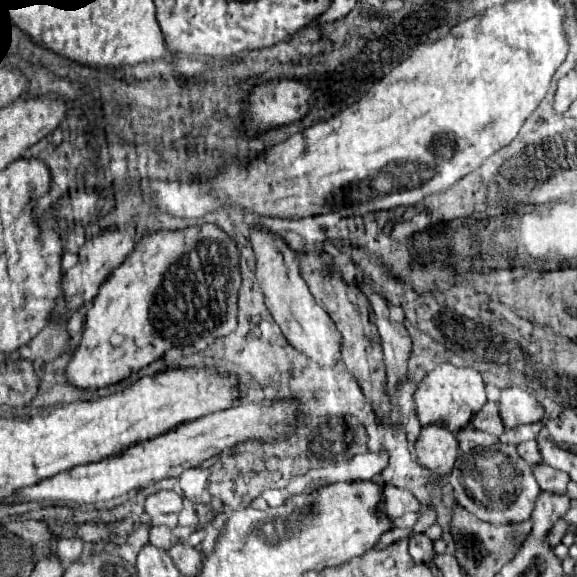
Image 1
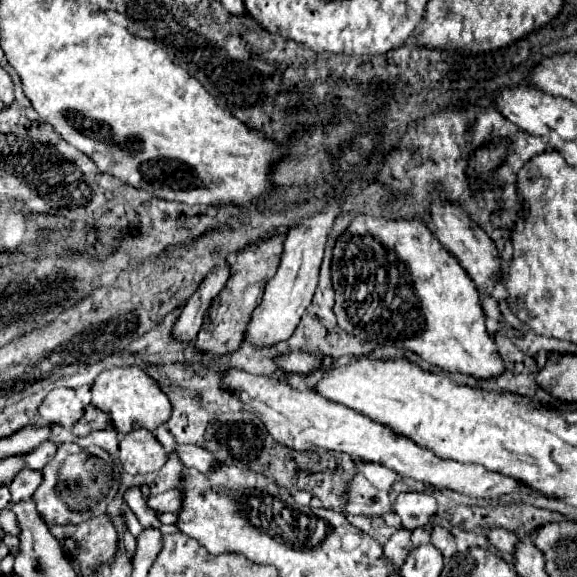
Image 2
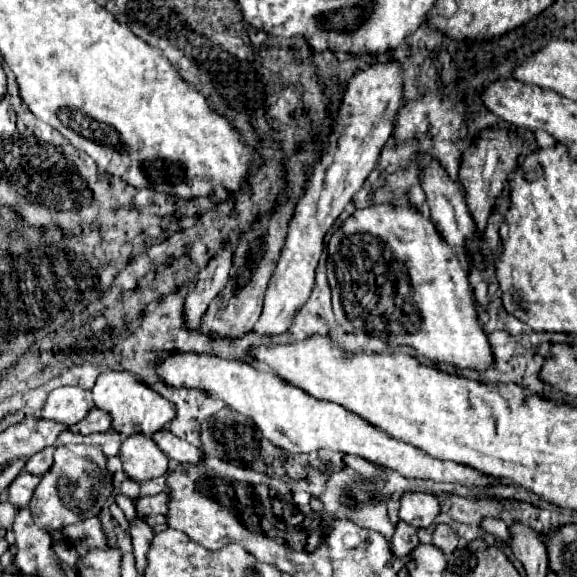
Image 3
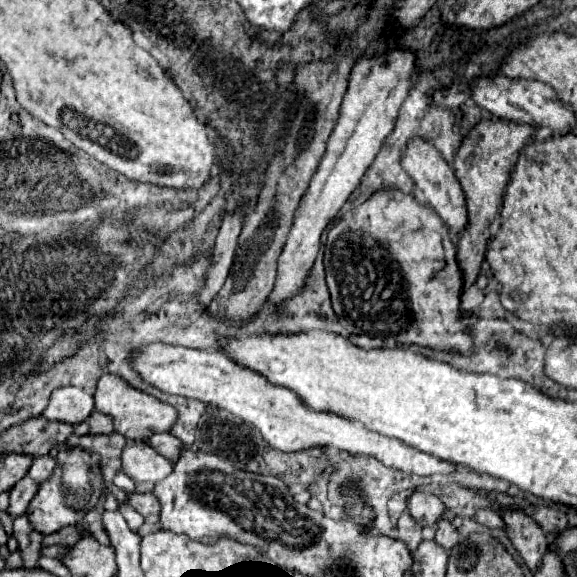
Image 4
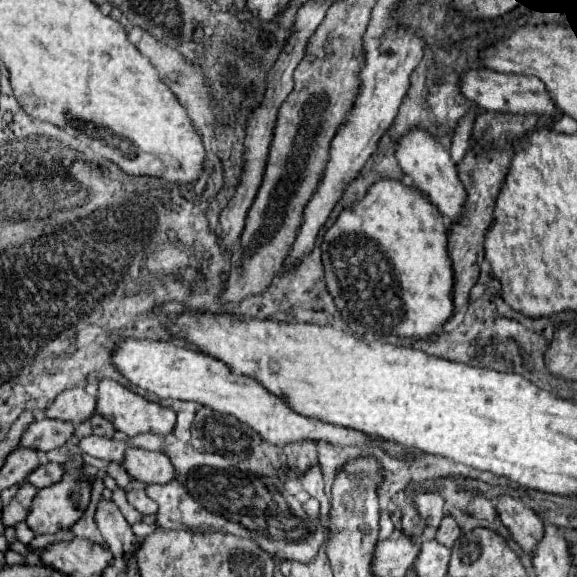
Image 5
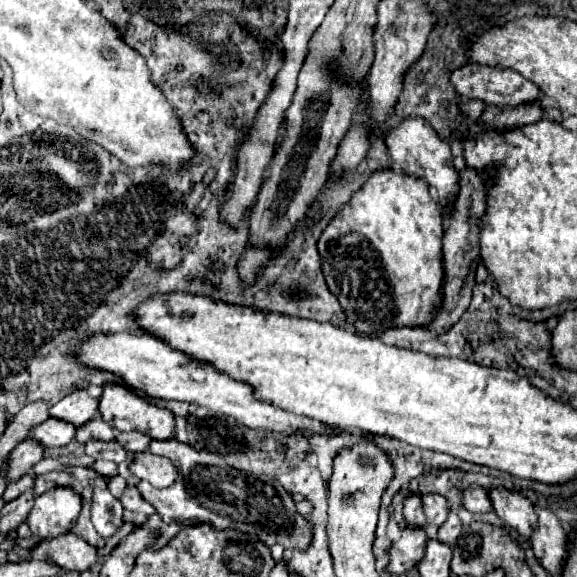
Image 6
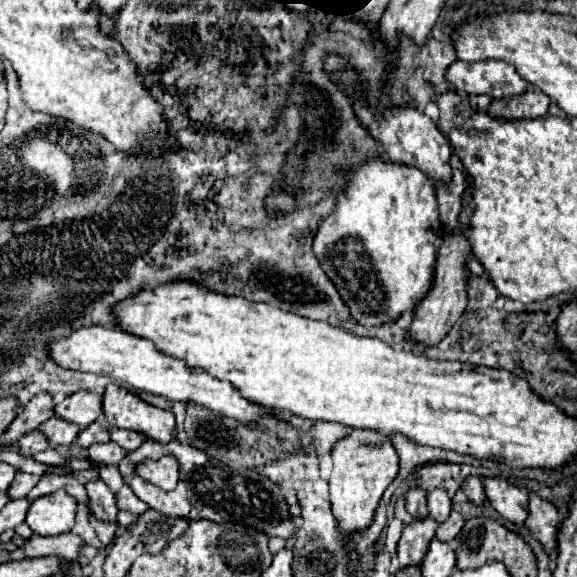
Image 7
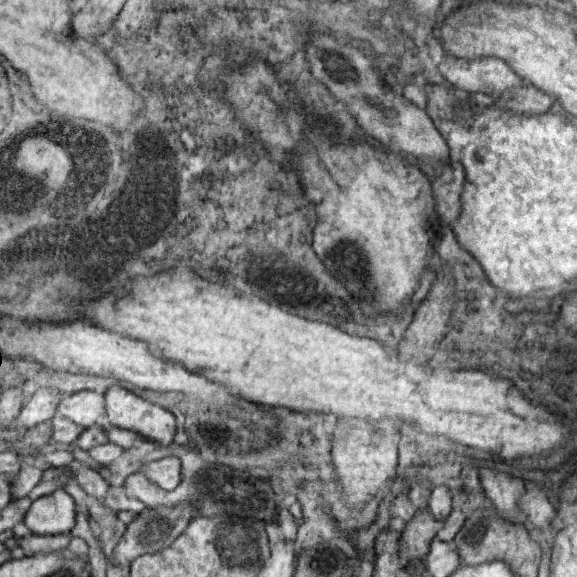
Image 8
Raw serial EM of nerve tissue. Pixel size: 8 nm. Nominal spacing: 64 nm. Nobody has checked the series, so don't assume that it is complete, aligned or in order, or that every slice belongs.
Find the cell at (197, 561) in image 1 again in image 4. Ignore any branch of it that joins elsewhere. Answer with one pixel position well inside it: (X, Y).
(410, 534)

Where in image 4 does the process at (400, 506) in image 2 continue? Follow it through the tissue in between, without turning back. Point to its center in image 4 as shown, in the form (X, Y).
(425, 509)

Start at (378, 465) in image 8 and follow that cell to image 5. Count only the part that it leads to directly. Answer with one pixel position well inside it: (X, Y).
(354, 528)

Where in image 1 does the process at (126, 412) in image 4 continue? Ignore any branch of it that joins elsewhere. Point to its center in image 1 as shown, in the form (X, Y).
(449, 396)

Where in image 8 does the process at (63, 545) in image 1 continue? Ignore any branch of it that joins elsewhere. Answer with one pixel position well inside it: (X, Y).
(471, 477)

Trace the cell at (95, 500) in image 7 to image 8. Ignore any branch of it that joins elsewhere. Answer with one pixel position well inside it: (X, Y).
(92, 483)

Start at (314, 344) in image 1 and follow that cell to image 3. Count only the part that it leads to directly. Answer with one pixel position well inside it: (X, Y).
(370, 106)

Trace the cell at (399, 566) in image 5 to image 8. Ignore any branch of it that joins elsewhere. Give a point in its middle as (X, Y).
(419, 533)

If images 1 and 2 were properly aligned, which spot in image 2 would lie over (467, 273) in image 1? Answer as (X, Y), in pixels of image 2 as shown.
(109, 273)

